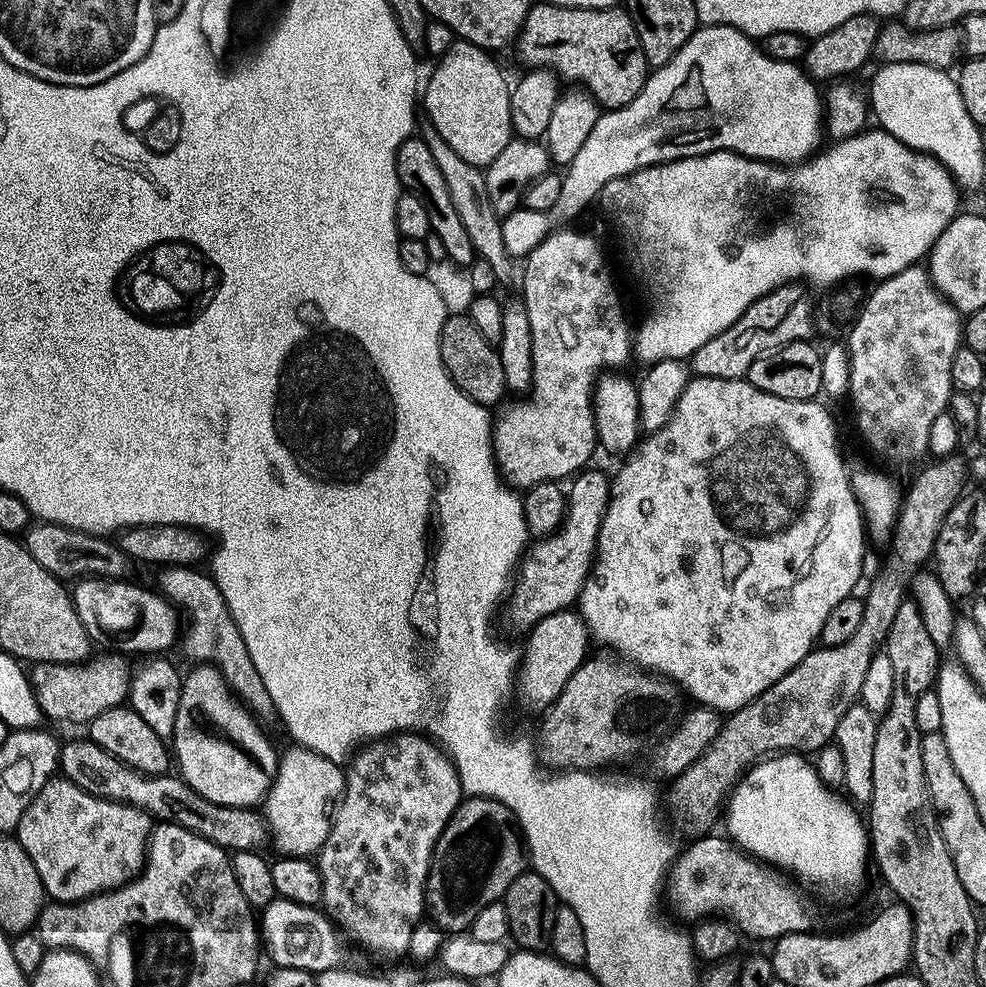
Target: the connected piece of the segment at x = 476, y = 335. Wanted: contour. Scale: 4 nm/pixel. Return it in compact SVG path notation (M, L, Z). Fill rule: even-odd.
M466 314L445 315L440 335L440 353L442 366L448 371L448 376L476 404L493 406L506 396L506 374L502 374L502 358L497 345L482 338L478 326L474 326Z

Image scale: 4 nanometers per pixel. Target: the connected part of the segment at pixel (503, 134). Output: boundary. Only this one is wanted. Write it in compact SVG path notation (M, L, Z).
M455 39L446 54L437 59L426 88L422 90L422 110L428 117L427 121L438 130L452 150L457 151L466 162L478 169L488 167L490 162L498 158L513 139L514 133L510 122L509 94L511 85L507 81L501 68L496 64L493 56L487 49L474 46L465 40Z

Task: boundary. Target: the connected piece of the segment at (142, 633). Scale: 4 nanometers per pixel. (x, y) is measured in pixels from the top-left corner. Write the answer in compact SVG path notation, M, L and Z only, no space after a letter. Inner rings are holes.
M89 576L87 578L77 579L75 583L71 585L70 591L72 595L73 605L78 612L78 618L82 620L82 626L85 627L86 634L89 636L91 643L98 646L101 644L101 649L111 650L116 654L129 654L128 652L148 652L144 654L164 654L167 648L177 647L178 641L182 636L182 616L178 611L175 604L172 604L165 596L160 595L159 591L153 590L152 592L148 588L139 588L136 584L127 584L127 579L100 579L96 576Z

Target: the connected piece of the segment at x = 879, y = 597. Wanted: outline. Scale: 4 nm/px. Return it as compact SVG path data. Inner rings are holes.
M960 454L941 456L931 462L923 465L925 468L913 478L908 492L906 488L903 493L896 527L890 537L890 556L873 578L868 596L863 597L864 617L853 636L844 645L820 646L808 652L774 686L731 713L721 723L714 742L671 781L668 804L672 807L672 820L682 835L687 838L709 835L715 829L712 827L716 819L719 816L721 819L732 789L752 765L773 754L816 754L833 743L842 714L860 700L862 678L866 678L870 662L888 639L890 622L898 615L898 606L906 598L912 577L927 565L924 564L927 560L929 563L933 559L938 530L965 491L968 468Z

